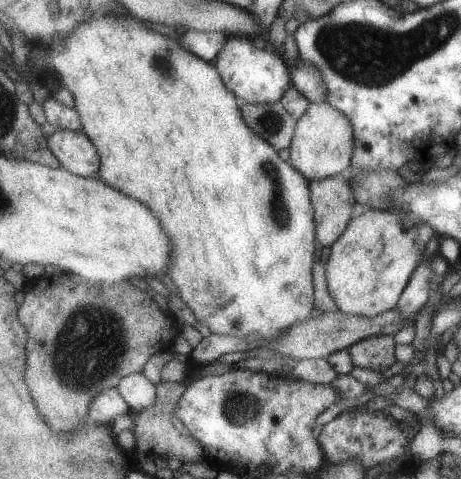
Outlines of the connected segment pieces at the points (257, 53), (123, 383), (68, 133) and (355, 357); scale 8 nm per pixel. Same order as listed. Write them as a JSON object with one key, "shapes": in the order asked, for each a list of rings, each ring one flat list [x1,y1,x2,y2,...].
{"shapes":[[[228,34,226,38,215,64,226,88,250,104,280,101,292,84,288,62,272,48,258,48,246,35]],[[143,373,125,376,118,383,117,389,128,403,133,415,154,406,157,399,157,385,153,384]],[[49,129,49,144,63,166,77,175,96,177,101,160,91,137,84,131]],[[380,335,358,341,347,349,355,366,383,373,398,361,396,345,392,335]]]}

